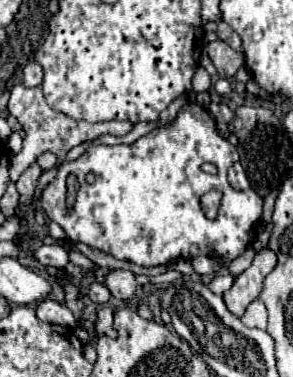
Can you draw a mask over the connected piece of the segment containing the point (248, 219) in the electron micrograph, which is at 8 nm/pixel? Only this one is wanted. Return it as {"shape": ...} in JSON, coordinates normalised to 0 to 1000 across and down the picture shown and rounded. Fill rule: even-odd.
{"shape":[[[642,268],[601,305],[601,316],[567,332],[519,342],[505,358],[478,363],[451,385],[314,385],[253,427],[198,432],[198,459],[177,485],[164,485],[143,507],[137,538],[150,565],[191,586],[232,634],[294,645],[355,671],[389,676],[396,687],[451,692],[485,708],[573,703],[614,676],[635,692],[662,682],[710,676],[751,687],[758,708],[785,708],[785,698],[819,682],[867,639],[867,602],[894,576],[894,523],[874,507],[812,507],[785,496],[771,480],[771,448],[785,432],[812,422],[812,401],[765,363],[744,358],[737,326],[717,300],[662,268]],[[730,432],[744,443],[737,464],[696,459],[689,438]],[[321,459],[328,480],[314,491],[294,485],[294,464]],[[232,464],[259,464],[266,512],[246,554],[225,549],[225,475]],[[710,507],[751,507],[758,533],[737,581],[710,581],[689,560],[683,523]]]}

